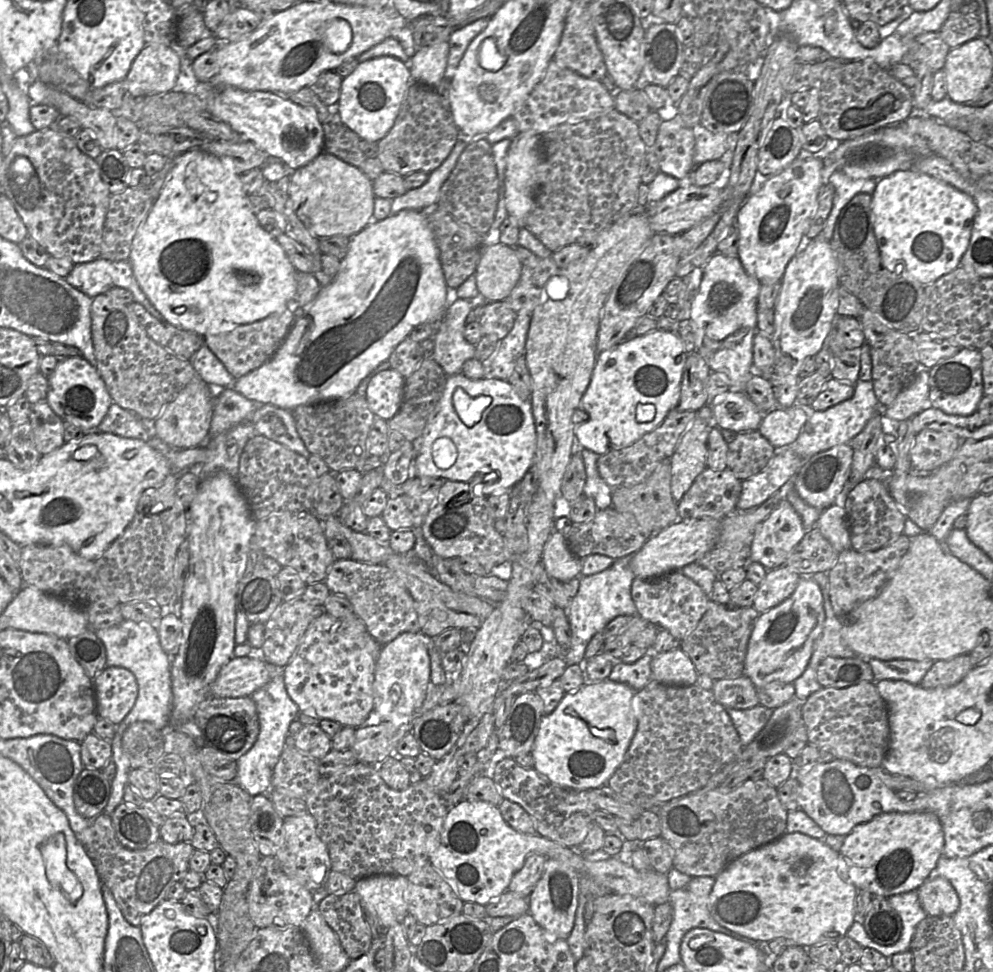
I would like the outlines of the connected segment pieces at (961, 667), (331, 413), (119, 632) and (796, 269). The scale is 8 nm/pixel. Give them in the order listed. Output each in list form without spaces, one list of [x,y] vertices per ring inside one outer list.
[[[969,654],[950,660],[937,660],[920,682],[922,688],[937,688],[955,685],[974,667]]]
[[[354,392],[345,398],[300,405],[291,413],[306,448],[324,460],[330,473],[355,469],[359,462],[370,456],[367,438],[376,416],[369,408],[365,396]]]
[[[123,620],[120,624],[94,630],[97,637],[103,642],[106,649],[106,666],[118,666],[131,671],[138,684],[138,695],[134,706],[126,717],[116,725],[112,738],[112,759],[116,765],[116,774],[111,783],[111,794],[103,813],[111,816],[116,807],[123,802],[124,788],[128,783],[130,761],[122,748],[122,736],[129,725],[138,721],[152,723],[155,728],[162,730],[172,724],[172,689],[171,689],[171,656],[161,647],[155,623],[145,621],[135,622]]]
[[[812,239],[807,248],[796,253],[786,267],[774,306],[772,343],[775,363],[770,378],[780,407],[788,408],[795,403],[805,359],[815,356],[823,347],[837,315],[838,287],[838,263],[830,241]]]

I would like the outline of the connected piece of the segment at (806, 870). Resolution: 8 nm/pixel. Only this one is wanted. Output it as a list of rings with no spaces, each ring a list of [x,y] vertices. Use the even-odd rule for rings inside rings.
[[[794,832],[755,848],[730,862],[716,877],[709,895],[708,909],[717,923],[756,943],[784,938],[810,947],[819,943],[837,943],[846,936],[856,920],[857,887],[851,882],[848,867],[839,852],[823,840]]]

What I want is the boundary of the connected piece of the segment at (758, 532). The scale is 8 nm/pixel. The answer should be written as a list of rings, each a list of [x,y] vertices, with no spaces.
[[[782,500],[770,515],[756,527],[750,545],[750,561],[758,562],[767,570],[784,566],[788,555],[805,534],[801,517],[792,504]]]

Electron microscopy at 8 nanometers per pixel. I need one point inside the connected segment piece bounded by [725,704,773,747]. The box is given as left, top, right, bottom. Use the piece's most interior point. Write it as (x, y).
(749, 722)

